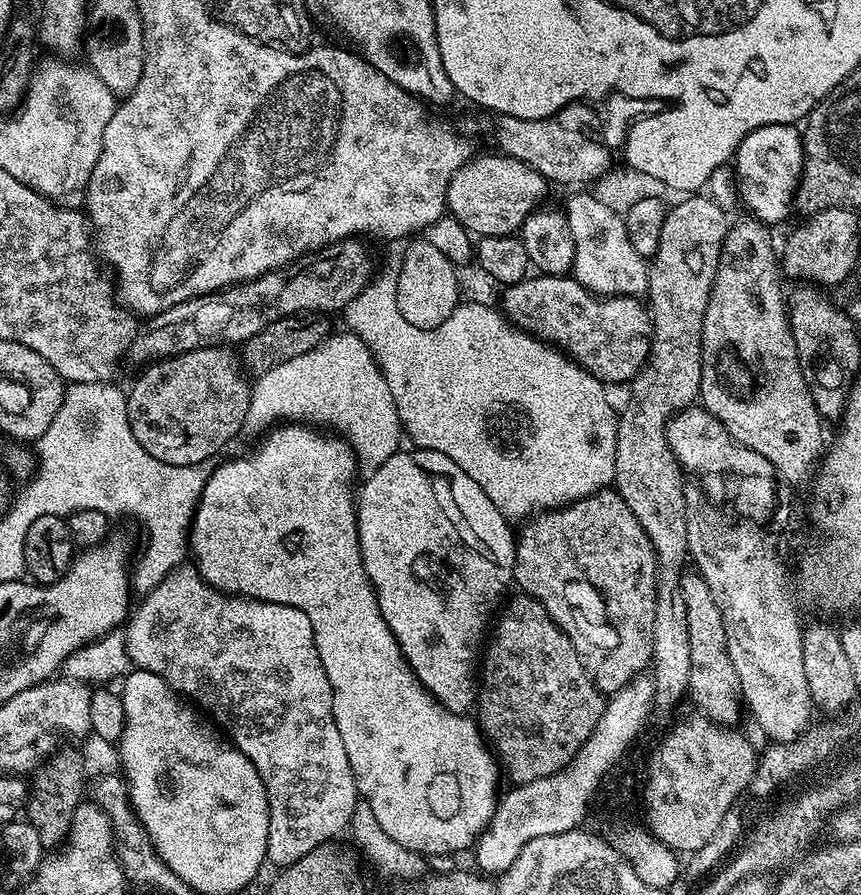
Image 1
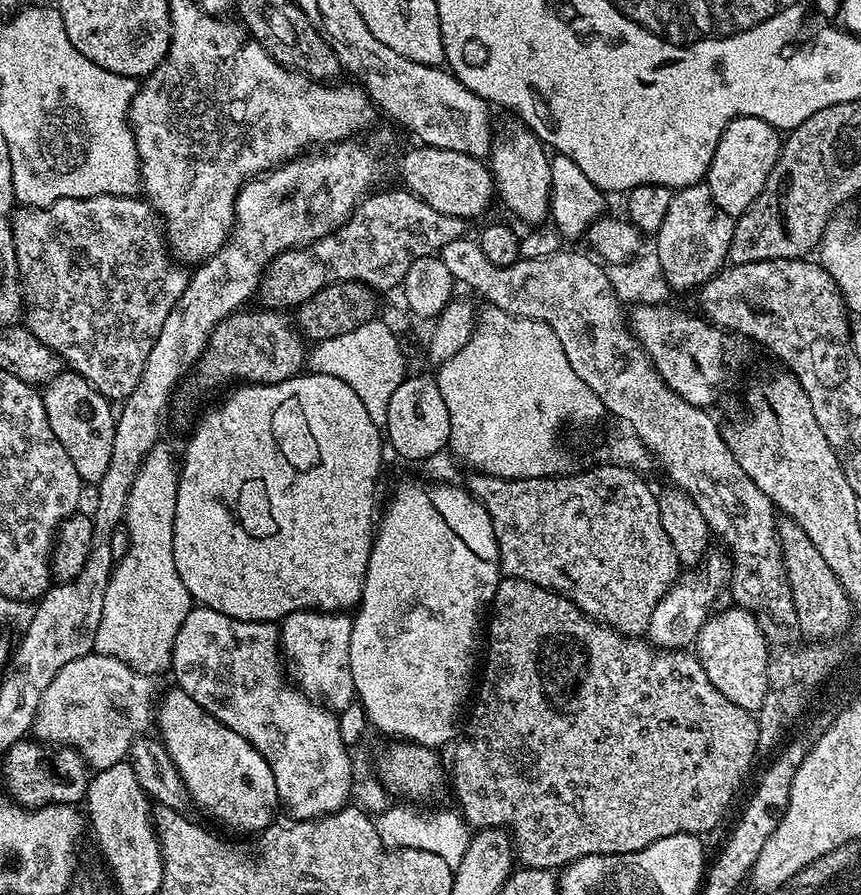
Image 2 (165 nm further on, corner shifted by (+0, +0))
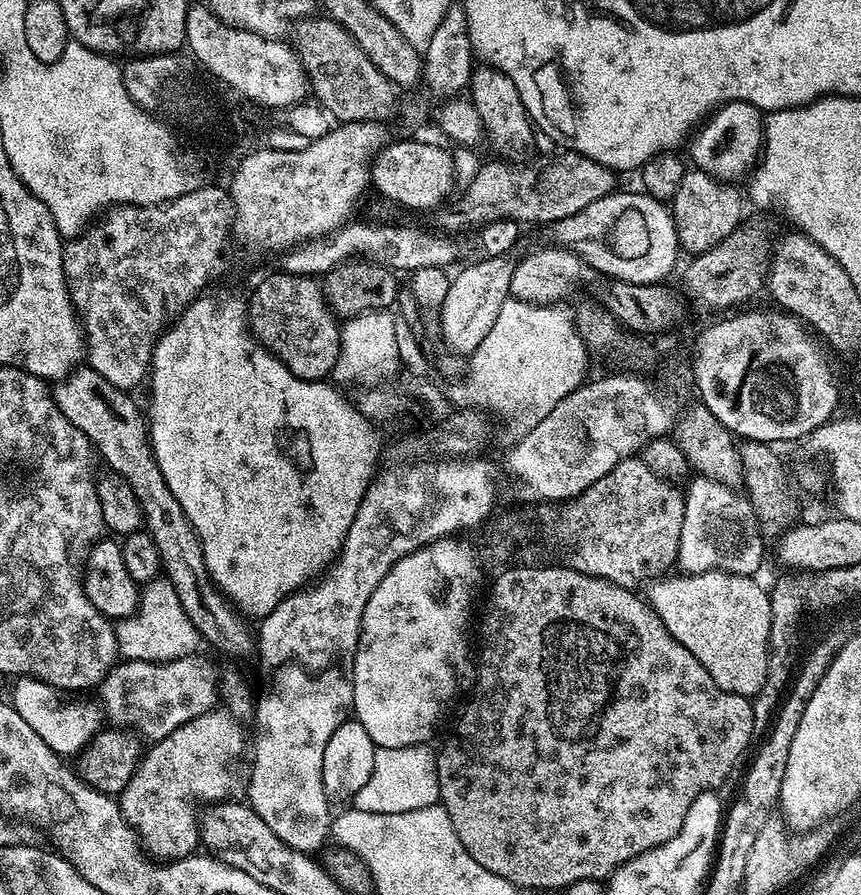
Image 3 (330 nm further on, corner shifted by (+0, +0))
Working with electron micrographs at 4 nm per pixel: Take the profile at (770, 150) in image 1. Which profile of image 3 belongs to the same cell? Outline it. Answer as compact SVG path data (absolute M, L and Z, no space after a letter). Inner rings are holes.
M729 100L721 105L719 105L719 107L717 107L715 109L715 111L713 111L711 113L711 115L709 115L707 117L707 119L705 119L703 121L703 123L701 123L699 125L700 128L700 133L697 134L696 137L694 137L695 135L693 135L691 137L692 140L692 145L689 146L688 148L688 152L687 155L690 157L691 160L691 156L692 155L692 160L695 165L695 167L697 169L700 169L703 172L708 172L710 175L715 176L717 179L725 181L725 182L732 182L735 181L737 178L735 176L740 176L745 173L747 173L749 171L749 168L757 161L757 158L759 157L761 151L762 151L762 145L764 143L764 122L765 122L765 117L762 115L761 109L755 108L752 104L747 104L746 102L742 102L741 100Z

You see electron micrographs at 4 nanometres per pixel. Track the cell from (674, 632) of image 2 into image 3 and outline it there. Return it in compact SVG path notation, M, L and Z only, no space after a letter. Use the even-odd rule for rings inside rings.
M693 475L687 481L684 492L684 513L682 514L682 534L680 535L680 554L678 564L685 573L729 572L755 577L756 571L764 564L764 543L766 537L760 521L754 514L754 506L743 491L732 489L731 483L716 480L712 476Z

